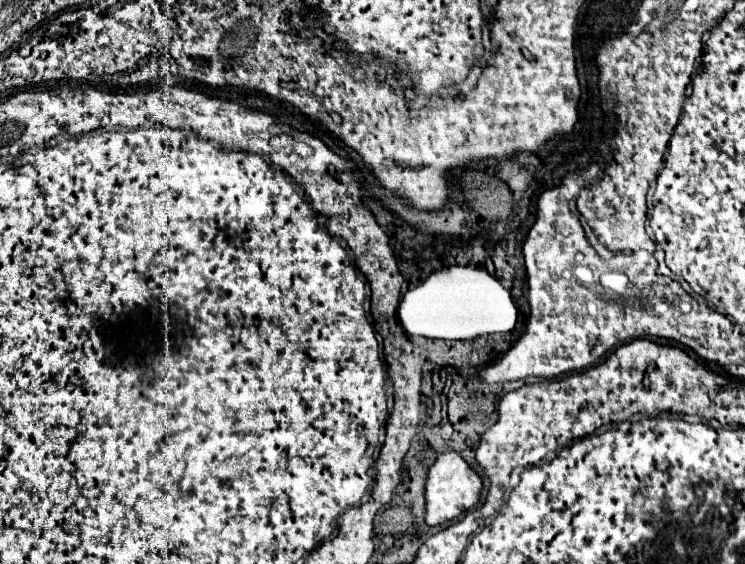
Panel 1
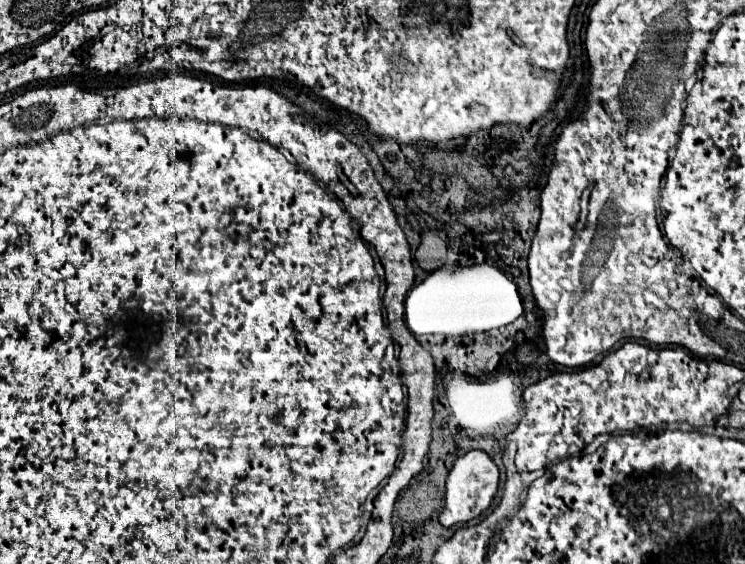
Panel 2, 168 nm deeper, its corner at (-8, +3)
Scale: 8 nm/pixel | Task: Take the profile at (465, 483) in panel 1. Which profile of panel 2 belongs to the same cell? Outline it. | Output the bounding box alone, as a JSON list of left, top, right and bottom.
[439,450,499,528]

